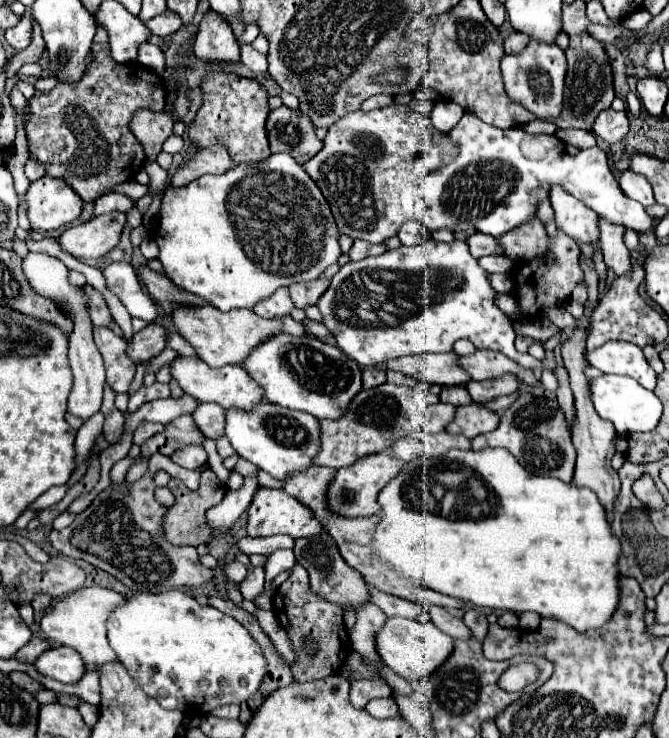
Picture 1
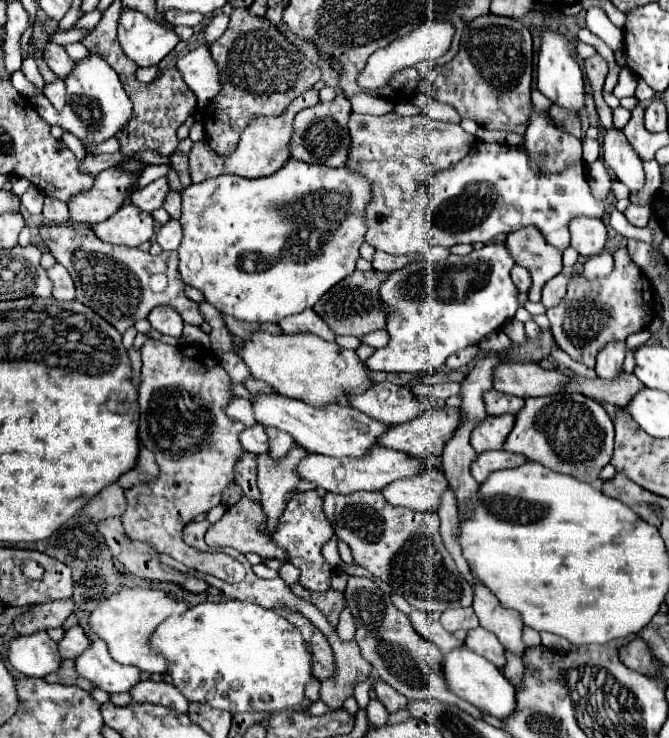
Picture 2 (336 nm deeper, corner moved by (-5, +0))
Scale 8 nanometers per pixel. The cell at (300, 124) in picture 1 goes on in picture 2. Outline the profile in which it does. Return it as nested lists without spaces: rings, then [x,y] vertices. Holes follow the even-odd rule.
[[[336,96],[334,102],[320,102],[312,108],[306,108],[294,118],[294,136],[290,142],[290,154],[294,160],[302,160],[308,164],[324,164],[324,166],[346,166],[348,150],[350,150],[350,100],[346,96]]]

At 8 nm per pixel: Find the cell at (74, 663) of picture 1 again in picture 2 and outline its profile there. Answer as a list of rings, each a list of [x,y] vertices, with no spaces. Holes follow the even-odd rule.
[[[94,640],[92,646],[76,658],[76,670],[80,676],[88,678],[110,694],[130,692],[140,682],[142,674],[140,668],[124,666],[112,660],[104,640]]]

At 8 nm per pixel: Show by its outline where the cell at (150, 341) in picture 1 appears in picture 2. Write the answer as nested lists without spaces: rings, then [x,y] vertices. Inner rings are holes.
[[[156,306],[150,316],[148,316],[150,324],[154,330],[158,330],[160,334],[168,334],[174,338],[182,336],[182,328],[184,328],[184,320],[182,316],[170,308],[170,306]]]

